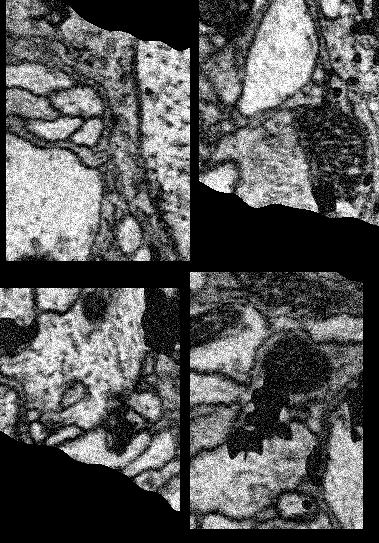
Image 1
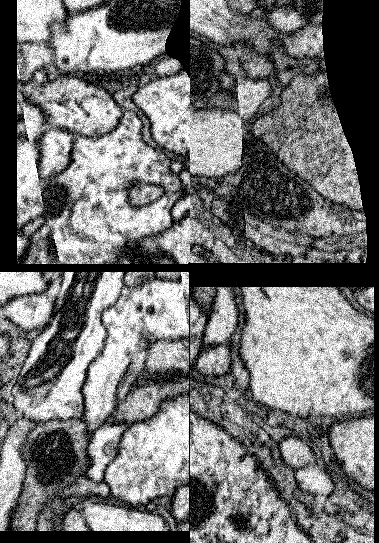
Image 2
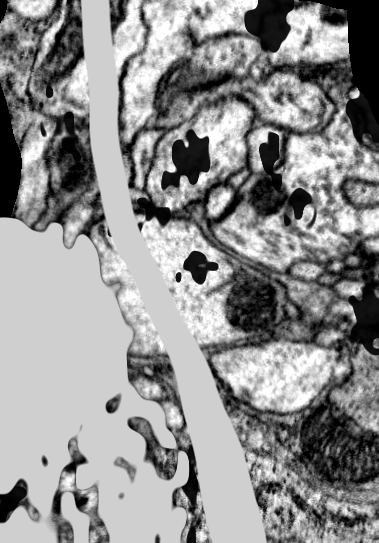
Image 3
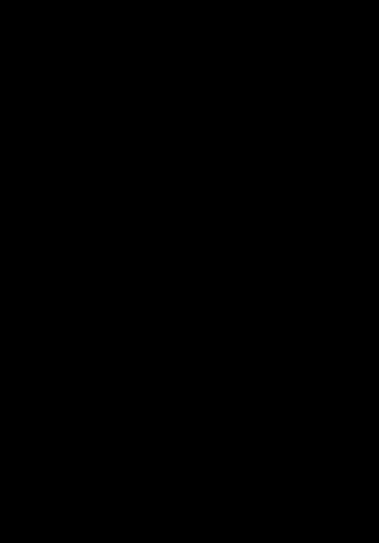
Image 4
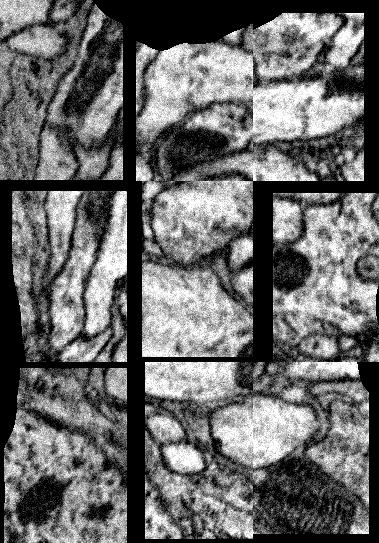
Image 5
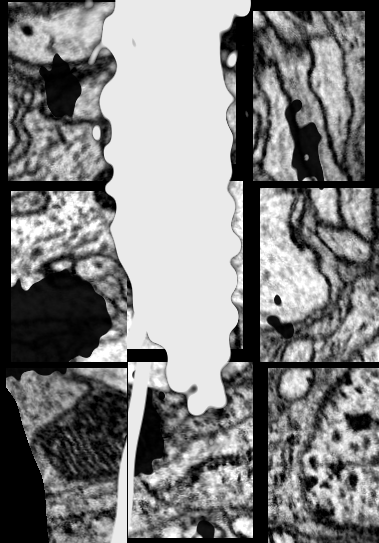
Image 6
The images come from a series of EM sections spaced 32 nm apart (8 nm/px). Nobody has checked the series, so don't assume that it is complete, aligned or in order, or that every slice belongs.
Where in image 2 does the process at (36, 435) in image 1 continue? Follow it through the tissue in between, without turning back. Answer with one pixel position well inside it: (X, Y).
(188, 181)

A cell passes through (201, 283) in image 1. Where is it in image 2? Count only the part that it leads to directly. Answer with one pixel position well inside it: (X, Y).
(0, 346)

